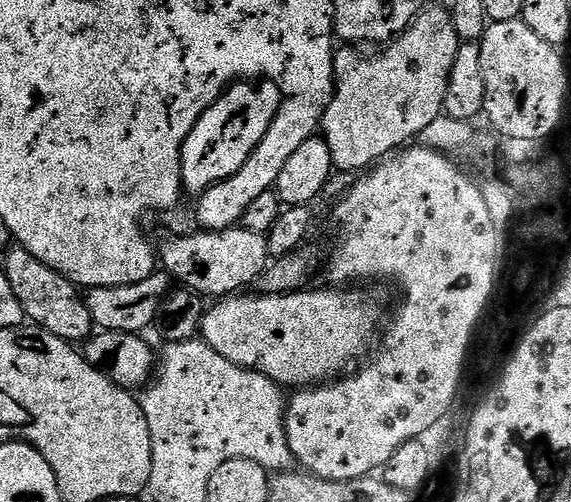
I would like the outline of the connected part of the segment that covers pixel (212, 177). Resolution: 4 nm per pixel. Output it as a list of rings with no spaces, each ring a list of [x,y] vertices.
[[[246,80],[231,83],[189,132],[181,152],[181,180],[185,193],[199,196],[212,185],[238,173],[271,128],[282,105],[282,91],[274,81],[262,80],[256,87],[250,84],[253,83]]]

